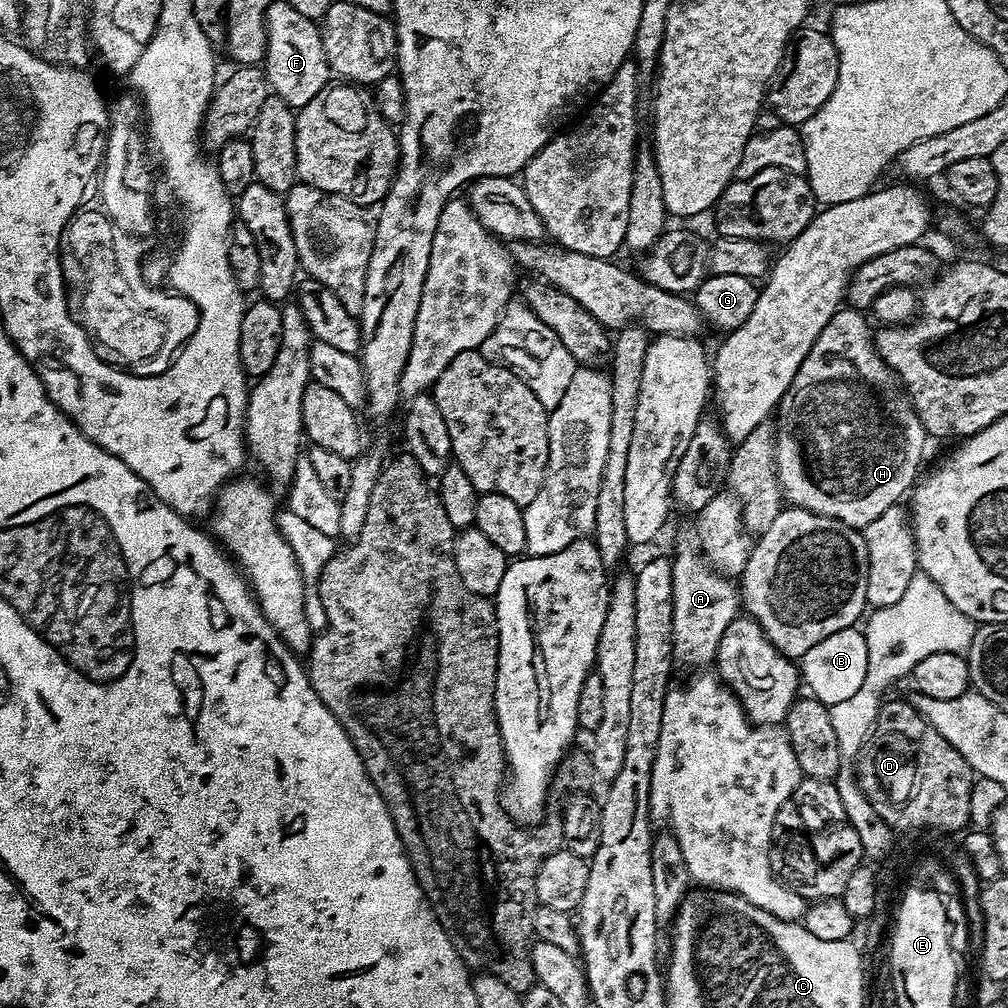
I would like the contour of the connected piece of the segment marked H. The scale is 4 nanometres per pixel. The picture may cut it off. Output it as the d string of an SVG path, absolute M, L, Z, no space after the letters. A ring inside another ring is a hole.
M851 306L841 307L839 312L826 322L826 330L818 334L810 354L798 366L798 374L794 374L794 382L786 390L786 394L780 399L778 411L774 416L774 427L776 429L776 478L780 482L780 491L783 499L793 508L805 508L814 514L822 514L826 518L834 518L846 522L846 526L863 530L867 524L874 522L878 514L886 514L890 506L900 504L909 495L910 489L915 485L921 475L920 463L924 460L924 440L926 433L918 414L912 408L912 401L907 392L904 391L897 375L876 352L874 339L874 328L868 325L869 317L863 311ZM796 432L804 432L804 444Z

